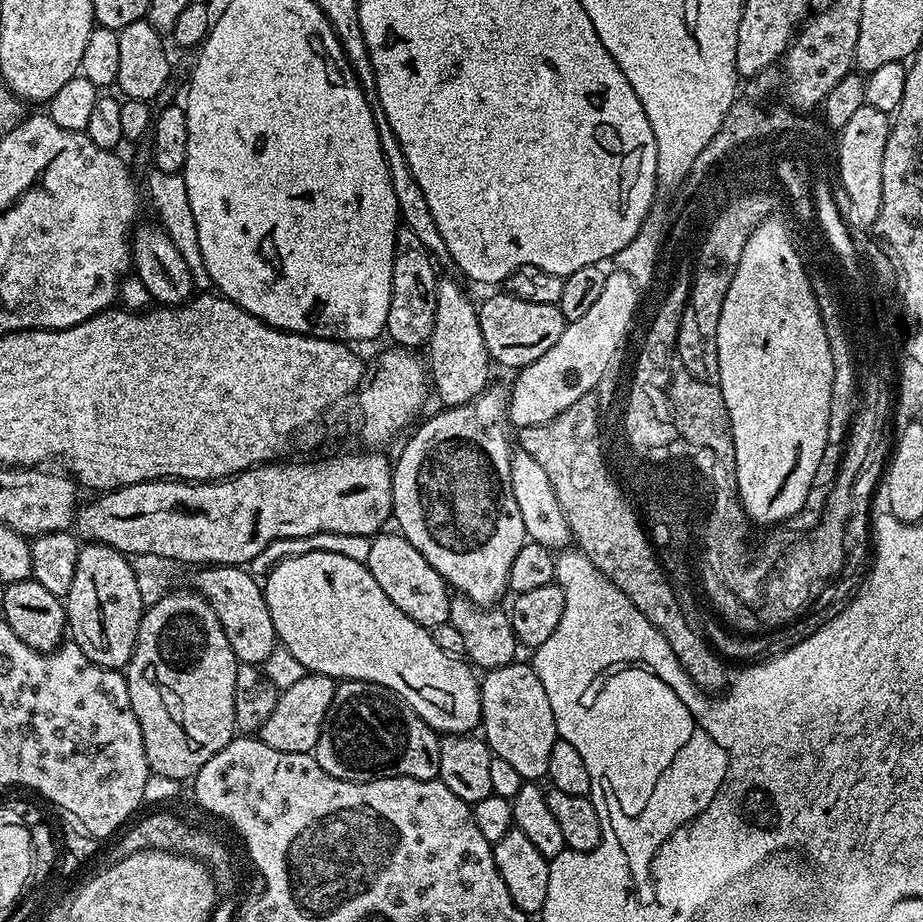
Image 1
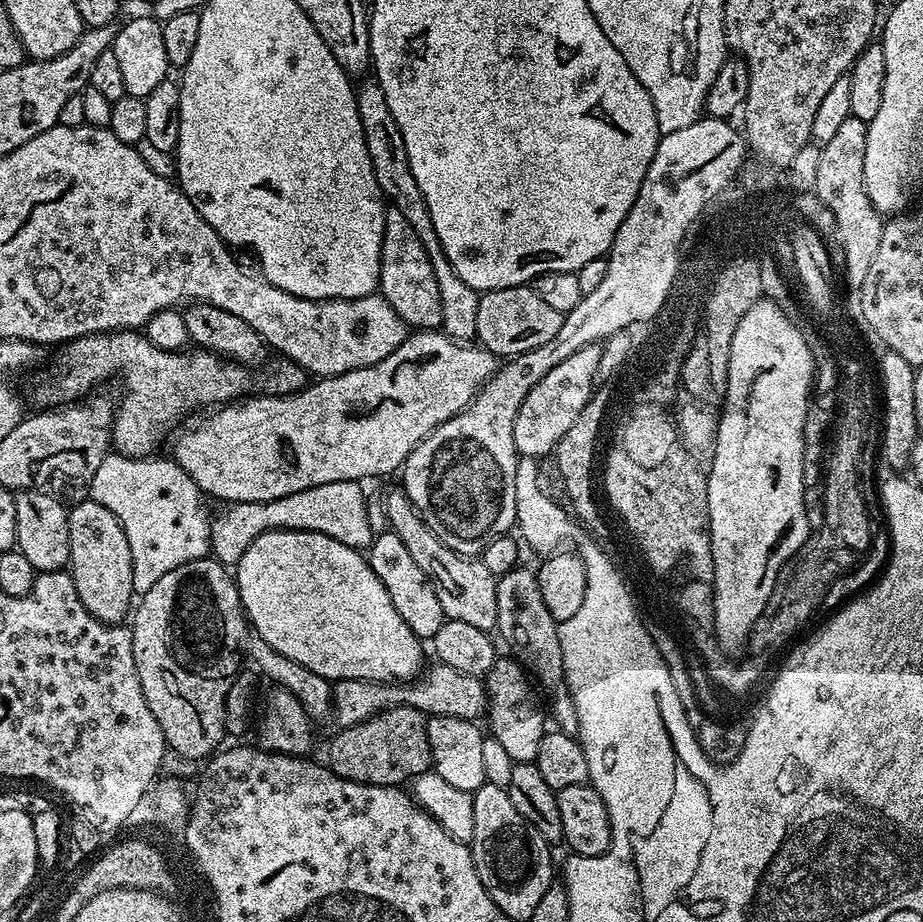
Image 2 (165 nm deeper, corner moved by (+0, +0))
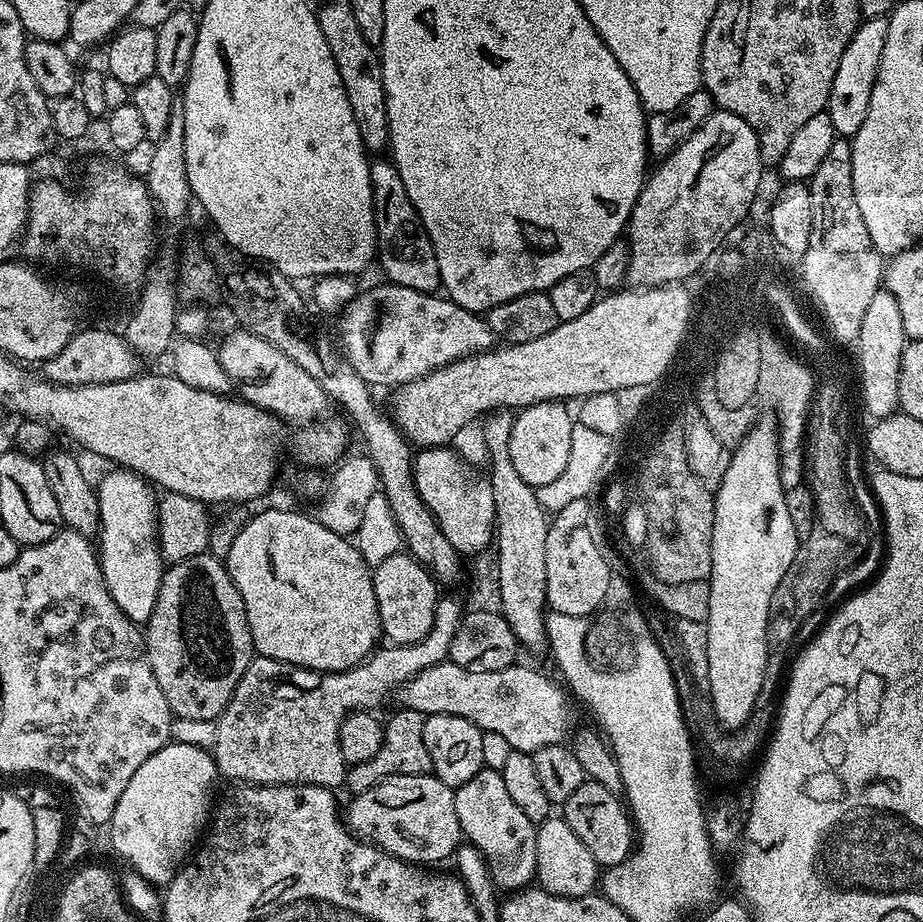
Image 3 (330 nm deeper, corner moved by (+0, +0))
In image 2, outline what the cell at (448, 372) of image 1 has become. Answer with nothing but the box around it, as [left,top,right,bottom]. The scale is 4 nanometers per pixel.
[356,82,480,341]

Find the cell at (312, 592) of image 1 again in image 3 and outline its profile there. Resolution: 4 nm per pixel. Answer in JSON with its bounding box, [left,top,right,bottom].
[226,508,381,672]

